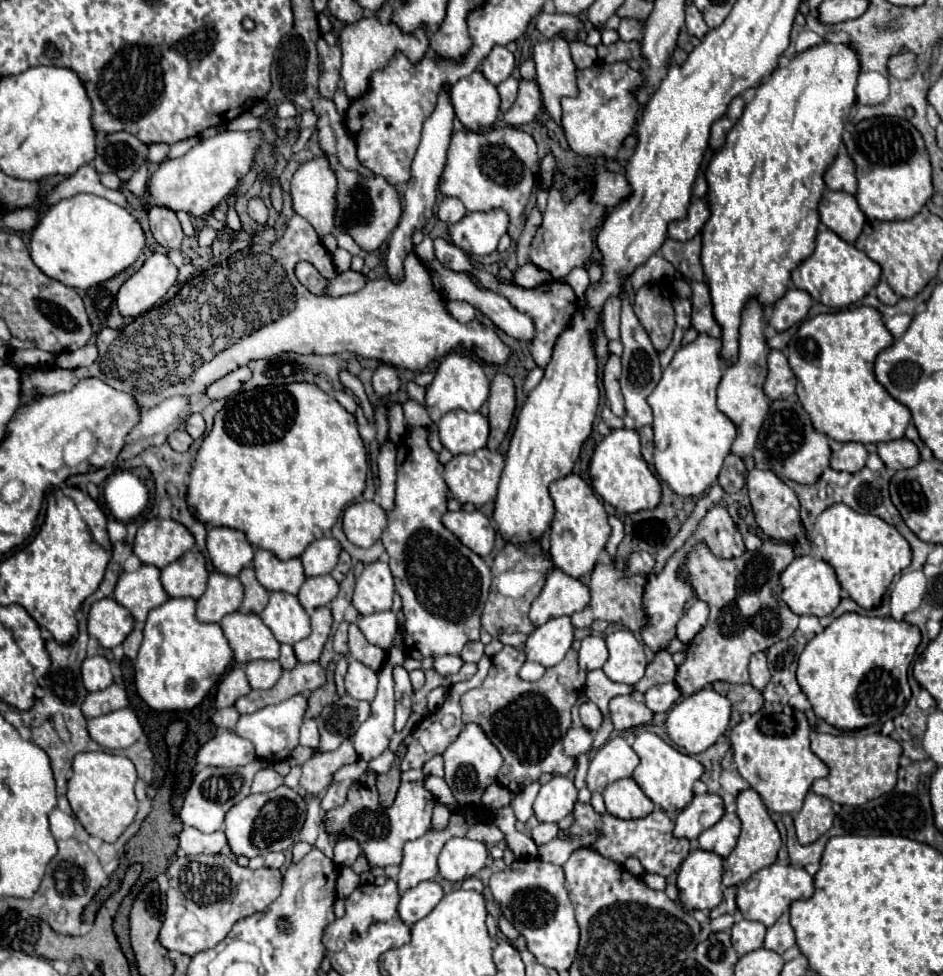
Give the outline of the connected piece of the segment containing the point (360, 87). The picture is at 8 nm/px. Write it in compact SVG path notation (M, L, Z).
M376 15L372 17L364 17L358 23L352 25L344 25L340 29L340 49L342 49L342 81L344 81L344 91L348 93L350 99L356 99L356 95L360 95L360 91L364 91L364 87L368 87L368 75L372 75L372 71L386 67L388 59L396 53L396 51L404 51L408 55L408 59L418 61L426 51L428 51L428 35L426 35L426 27L418 27L416 31L402 31L396 23L380 23L380 19Z

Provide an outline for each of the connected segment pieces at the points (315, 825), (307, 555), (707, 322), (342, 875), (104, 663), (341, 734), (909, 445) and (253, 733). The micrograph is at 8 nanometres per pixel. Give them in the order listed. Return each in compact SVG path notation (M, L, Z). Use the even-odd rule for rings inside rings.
M312 797L308 801L308 817L306 817L306 823L300 831L300 841L306 841L310 845L314 845L318 833L320 833L320 827L322 827L322 815L320 815L320 801L316 797Z
M326 535L322 539L316 539L300 555L300 561L304 565L306 577L316 577L316 575L330 573L336 567L336 563L338 563L340 551L342 551L342 547L340 547L340 543L334 537Z
M685 278L692 288L692 327L698 333L706 333L712 337L720 337L720 327L714 321L712 315L712 301L710 301L710 291L706 282L696 282Z
M340 869L338 871L338 879L336 879L336 895L340 899L346 899L360 883L360 877L352 871L352 869Z
M102 655L86 657L82 663L82 681L90 693L112 685L112 671L108 659Z
M340 657L340 661L336 663L336 671L334 671L336 691L340 695L340 701L336 701L334 705L328 705L322 711L322 715L316 719L316 723L320 727L320 745L316 747L316 751L320 751L320 753L338 749L338 745L342 741L346 741L348 737L352 737L356 733L356 729L360 727L360 723L364 723L370 715L368 701L354 701L346 693L346 689L344 689L346 667L348 667L348 659Z
M896 439L896 441L878 443L878 455L884 461L884 465L894 471L914 467L920 461L920 453L910 439Z
M292 695L290 699L278 703L278 705L268 705L252 715L240 715L234 733L252 741L254 749L256 749L256 757L278 763L278 761L286 761L292 753L292 749L298 745L298 731L304 719L304 711L306 711L306 697L304 695Z

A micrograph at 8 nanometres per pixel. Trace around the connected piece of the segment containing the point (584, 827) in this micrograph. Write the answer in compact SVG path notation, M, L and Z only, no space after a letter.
M576 803L574 815L576 815L574 825L568 831L560 831L558 837L560 839L568 839L568 837L572 839L572 837L600 829L602 837L592 845L592 849L598 851L600 855L616 861L616 863L624 863L626 857L634 855L640 859L640 863L644 865L644 869L648 873L658 873L662 877L668 877L670 873L674 873L680 867L684 857L690 853L690 843L686 839L676 839L672 835L674 823L670 821L670 817L662 809L656 809L648 817L642 817L642 819L624 821L624 819L618 819L610 813L604 813L604 815L596 813L590 803Z

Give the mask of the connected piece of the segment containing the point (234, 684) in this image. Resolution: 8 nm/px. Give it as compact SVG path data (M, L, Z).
M232 667L224 677L222 681L218 683L218 689L216 689L216 709L224 709L224 707L230 707L236 703L238 697L242 695L248 695L252 689L250 689L250 683L246 679L246 673L242 667Z

